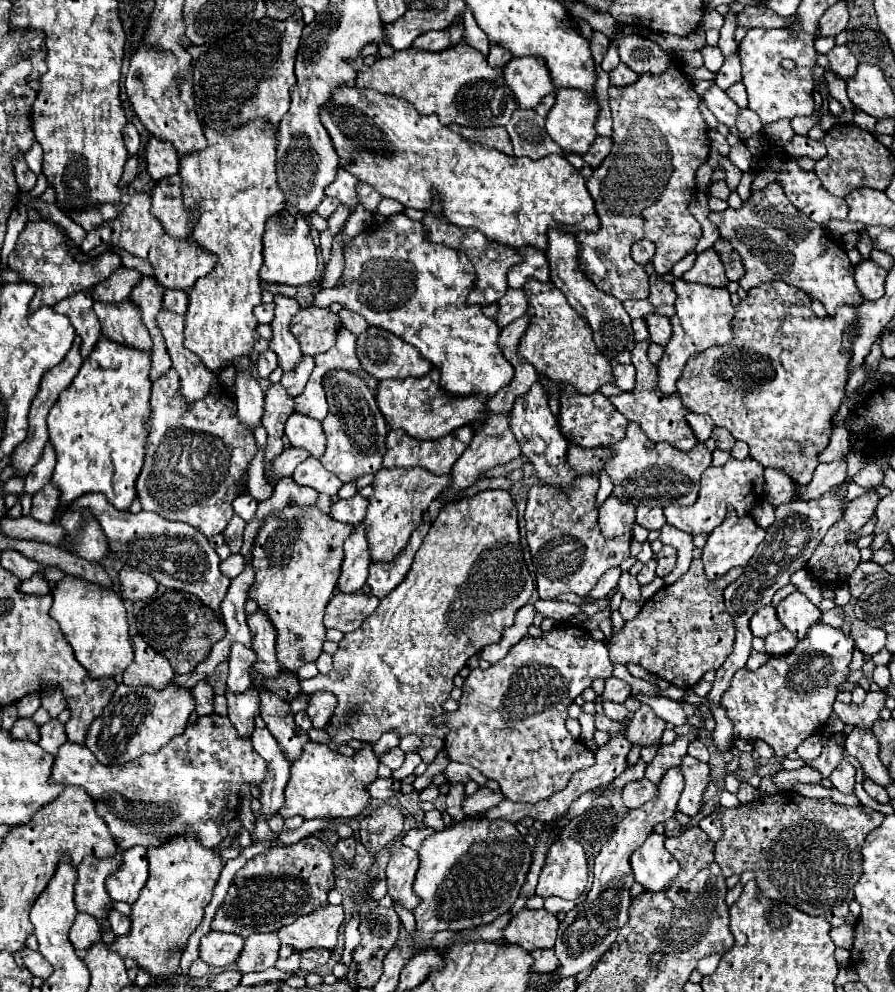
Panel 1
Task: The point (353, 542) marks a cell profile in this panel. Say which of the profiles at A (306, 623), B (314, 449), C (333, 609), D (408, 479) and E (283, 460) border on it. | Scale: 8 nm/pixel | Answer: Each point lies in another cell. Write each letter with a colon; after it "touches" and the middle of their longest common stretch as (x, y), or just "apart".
A: touches (343, 555)
B: apart
C: touches (348, 593)
D: touches (366, 543)
E: apart

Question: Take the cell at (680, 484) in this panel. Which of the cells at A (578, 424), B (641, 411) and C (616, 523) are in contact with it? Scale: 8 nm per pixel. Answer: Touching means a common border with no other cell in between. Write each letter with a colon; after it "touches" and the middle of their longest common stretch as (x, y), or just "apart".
A: touches (618, 440)
B: touches (662, 441)
C: touches (624, 503)

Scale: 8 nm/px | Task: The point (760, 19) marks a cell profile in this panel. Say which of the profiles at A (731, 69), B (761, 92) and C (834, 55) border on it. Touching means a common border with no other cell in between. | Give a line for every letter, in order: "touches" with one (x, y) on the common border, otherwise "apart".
A: apart
B: touches (766, 28)
C: apart

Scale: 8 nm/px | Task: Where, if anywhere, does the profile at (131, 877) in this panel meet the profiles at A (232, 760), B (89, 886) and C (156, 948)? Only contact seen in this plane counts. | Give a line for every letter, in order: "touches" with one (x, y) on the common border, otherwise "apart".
A: touches (134, 846)
B: touches (109, 875)
C: touches (147, 877)

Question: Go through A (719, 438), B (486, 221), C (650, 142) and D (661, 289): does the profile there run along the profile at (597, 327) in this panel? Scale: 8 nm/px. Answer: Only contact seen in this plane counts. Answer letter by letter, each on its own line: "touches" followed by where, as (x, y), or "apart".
A: apart
B: touches (558, 229)
C: touches (590, 278)
D: apart

